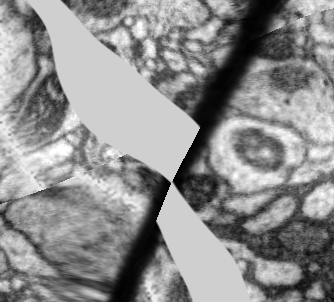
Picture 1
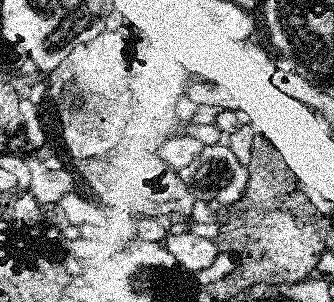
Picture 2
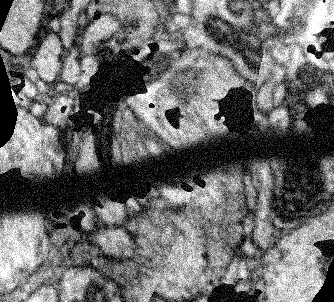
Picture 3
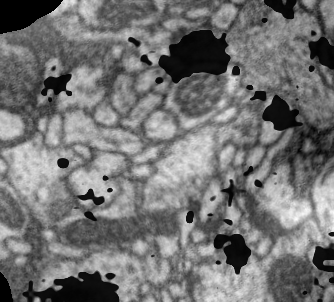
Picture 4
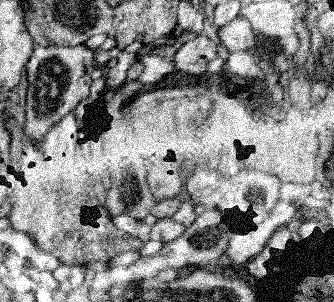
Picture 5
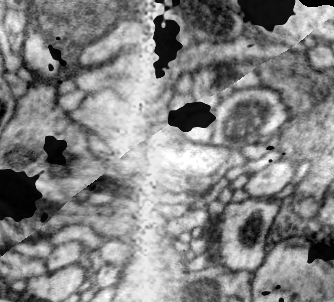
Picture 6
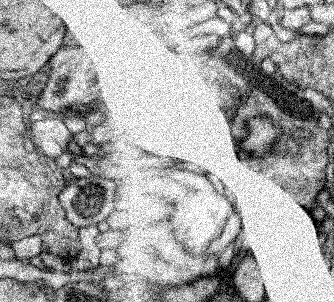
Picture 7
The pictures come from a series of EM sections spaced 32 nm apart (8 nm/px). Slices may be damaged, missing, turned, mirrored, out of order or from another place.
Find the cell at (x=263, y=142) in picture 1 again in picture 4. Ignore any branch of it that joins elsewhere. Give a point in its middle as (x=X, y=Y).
(x=79, y=127)

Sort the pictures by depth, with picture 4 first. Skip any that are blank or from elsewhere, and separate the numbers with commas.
4, 7, 6, 2, 3, 5, 1

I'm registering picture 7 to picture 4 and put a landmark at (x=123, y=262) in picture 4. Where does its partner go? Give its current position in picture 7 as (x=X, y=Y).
(x=288, y=68)

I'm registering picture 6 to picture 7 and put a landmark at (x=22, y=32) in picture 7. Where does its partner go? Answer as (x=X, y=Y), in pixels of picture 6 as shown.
(x=289, y=293)

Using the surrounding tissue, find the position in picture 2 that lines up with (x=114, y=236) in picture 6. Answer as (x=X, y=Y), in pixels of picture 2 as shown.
(x=37, y=197)

